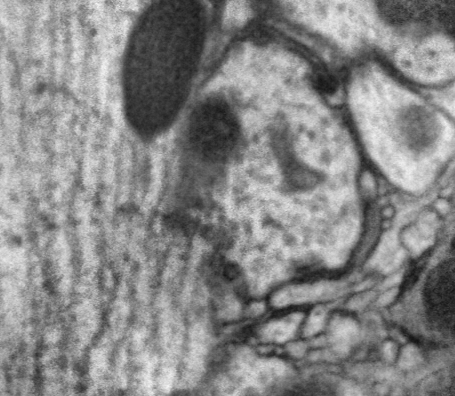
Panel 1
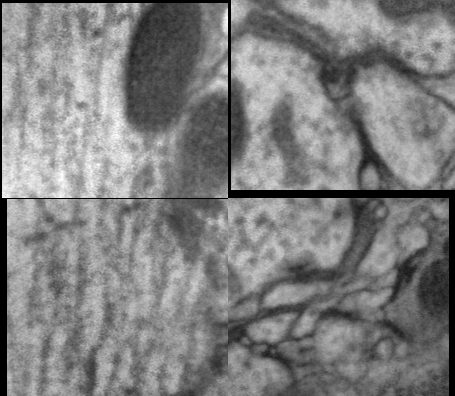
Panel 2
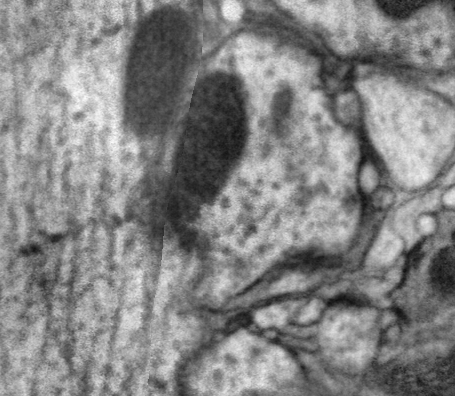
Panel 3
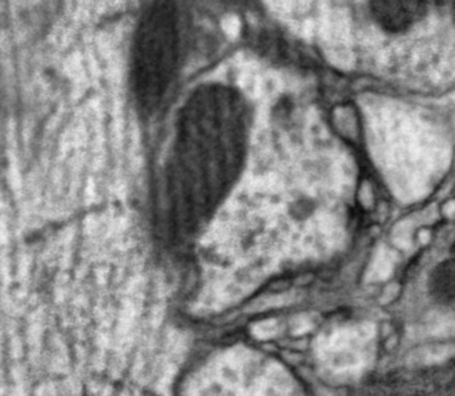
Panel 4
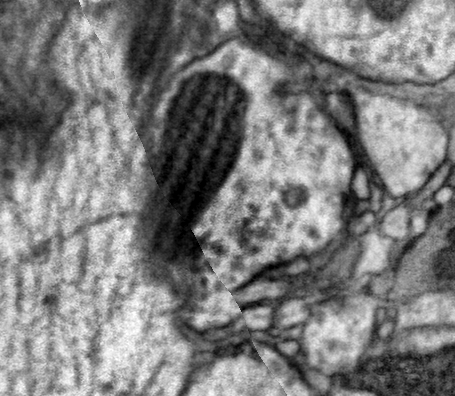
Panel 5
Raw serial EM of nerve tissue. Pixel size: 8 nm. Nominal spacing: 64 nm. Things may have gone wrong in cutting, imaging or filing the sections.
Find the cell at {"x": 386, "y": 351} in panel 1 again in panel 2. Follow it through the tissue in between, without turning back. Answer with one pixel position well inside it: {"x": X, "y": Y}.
{"x": 384, "y": 350}

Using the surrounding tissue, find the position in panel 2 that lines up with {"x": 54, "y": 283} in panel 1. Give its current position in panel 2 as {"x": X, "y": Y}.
{"x": 60, "y": 284}

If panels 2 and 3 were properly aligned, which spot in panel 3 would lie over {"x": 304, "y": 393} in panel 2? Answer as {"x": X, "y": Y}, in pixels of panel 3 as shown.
{"x": 312, "y": 380}

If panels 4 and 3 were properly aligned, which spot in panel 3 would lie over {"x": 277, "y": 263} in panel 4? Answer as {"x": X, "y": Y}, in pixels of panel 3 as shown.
{"x": 279, "y": 250}

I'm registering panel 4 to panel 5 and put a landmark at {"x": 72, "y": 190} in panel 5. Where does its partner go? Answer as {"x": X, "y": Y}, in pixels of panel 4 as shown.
{"x": 66, "y": 178}

